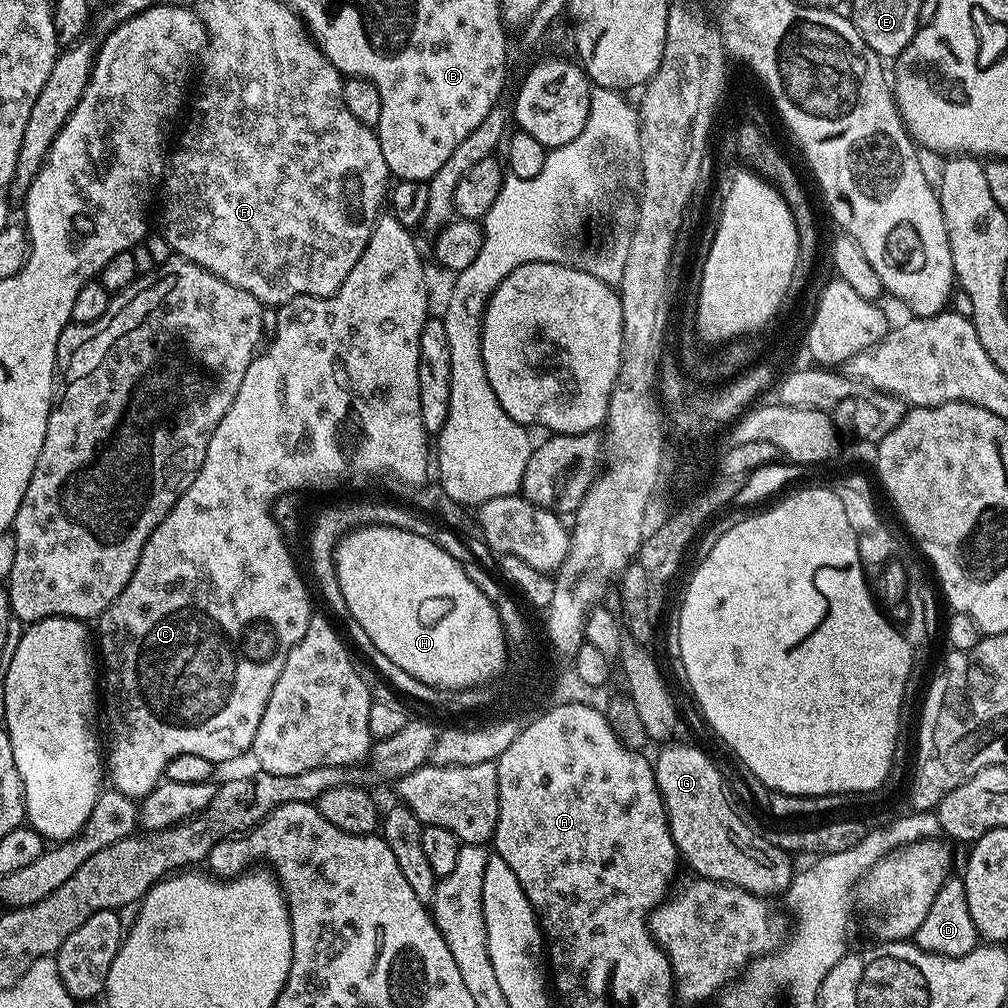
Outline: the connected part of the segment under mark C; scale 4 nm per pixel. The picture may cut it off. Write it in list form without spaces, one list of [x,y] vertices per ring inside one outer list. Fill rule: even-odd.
[[[390,214],[381,215],[358,262],[354,262],[354,270],[346,274],[336,293],[332,296],[295,296],[287,304],[279,305],[276,337],[268,349],[265,347],[252,357],[246,378],[242,378],[242,386],[238,386],[238,394],[234,394],[234,402],[230,402],[230,410],[222,414],[222,422],[218,422],[210,438],[210,446],[206,446],[206,458],[194,482],[190,482],[170,514],[166,514],[154,534],[150,534],[138,558],[138,566],[130,582],[126,582],[122,594],[118,594],[118,598],[114,598],[111,606],[98,617],[98,652],[104,655],[102,688],[108,691],[102,696],[102,712],[108,715],[108,744],[112,747],[106,752],[106,776],[109,781],[112,779],[111,787],[115,791],[133,798],[150,795],[156,785],[161,783],[168,763],[178,758],[178,754],[198,754],[201,758],[219,762],[236,760],[251,749],[258,722],[262,722],[262,710],[266,710],[266,702],[270,702],[270,690],[274,682],[278,682],[278,674],[282,674],[282,666],[286,666],[290,650],[294,650],[296,643],[304,637],[306,626],[314,615],[312,604],[308,601],[308,588],[272,516],[272,504],[280,495],[304,488],[336,488],[339,484],[348,484],[363,476],[397,476],[402,483],[413,486],[423,485],[429,479],[430,433],[422,426],[422,414],[418,406],[418,366],[420,335],[422,326],[430,318],[430,312],[424,264],[420,261],[420,252],[416,249],[416,240],[412,235],[409,228],[402,226],[402,222]]]

